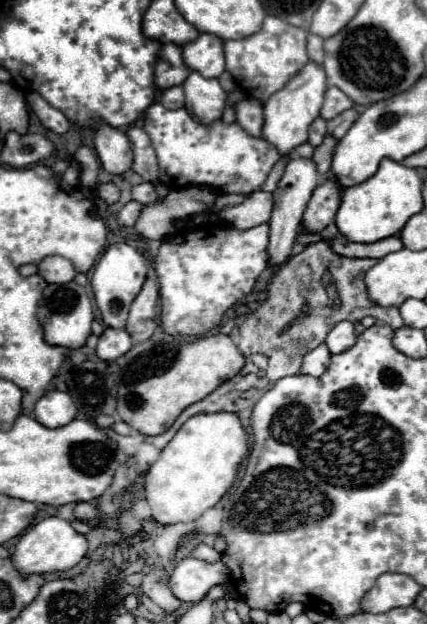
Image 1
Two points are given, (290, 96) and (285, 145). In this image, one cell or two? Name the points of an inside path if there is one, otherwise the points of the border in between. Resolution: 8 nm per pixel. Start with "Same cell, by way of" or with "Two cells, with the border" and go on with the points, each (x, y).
Same cell, by way of (278, 132)

